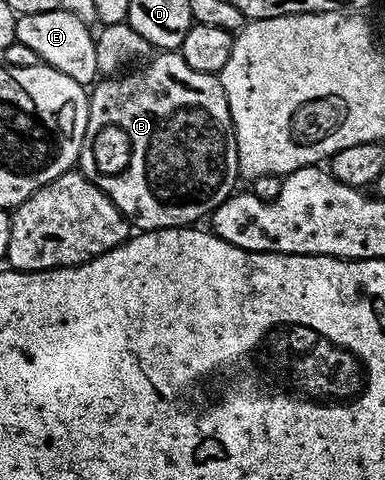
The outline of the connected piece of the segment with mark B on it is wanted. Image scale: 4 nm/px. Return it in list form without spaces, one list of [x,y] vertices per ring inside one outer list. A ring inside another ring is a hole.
[[[158,51],[145,63],[139,64],[121,75],[110,75],[99,80],[89,90],[88,96],[90,110],[88,111],[88,123],[84,131],[84,143],[76,162],[77,168],[92,183],[96,183],[96,187],[100,187],[100,191],[104,191],[104,195],[108,195],[108,199],[112,199],[112,203],[116,203],[118,210],[125,215],[127,221],[135,230],[180,229],[193,226],[195,223],[201,222],[198,221],[201,217],[202,220],[209,218],[214,209],[220,207],[220,203],[224,203],[230,198],[231,193],[235,192],[237,185],[234,184],[240,181],[236,135],[234,134],[234,124],[228,107],[228,99],[224,95],[224,87],[215,74],[195,71],[193,67],[188,67],[188,63],[184,63],[181,52]]]

